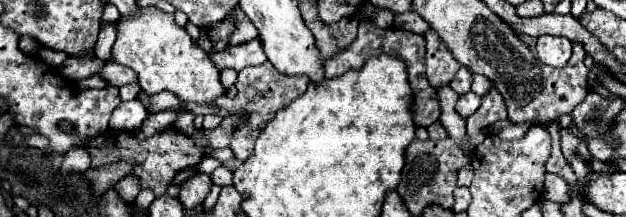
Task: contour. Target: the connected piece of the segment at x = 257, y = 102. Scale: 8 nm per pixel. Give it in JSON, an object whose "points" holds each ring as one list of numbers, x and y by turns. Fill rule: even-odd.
{"points":[[250,66,241,70,241,74,237,78,239,92,233,100,227,100,227,96,221,96,215,100,213,108,207,104,193,104,193,102,181,102,181,104,191,114,217,114,222,119,243,112,241,120,235,126,229,147,237,160,245,162,253,152,253,144,257,140,257,134,265,128,265,124,275,116,275,112,279,108,285,108,289,102,299,98,307,90,307,84,309,84,307,76,285,76,285,74,277,72,273,66],[217,106,219,106,219,112,217,112]]}

